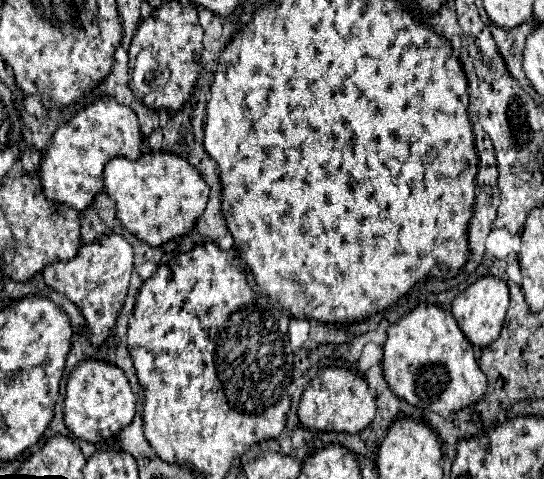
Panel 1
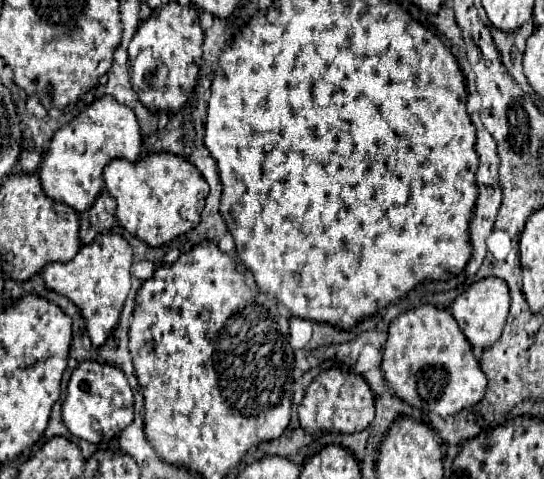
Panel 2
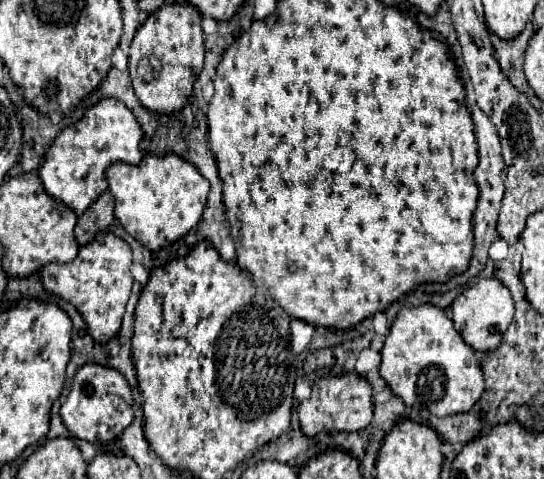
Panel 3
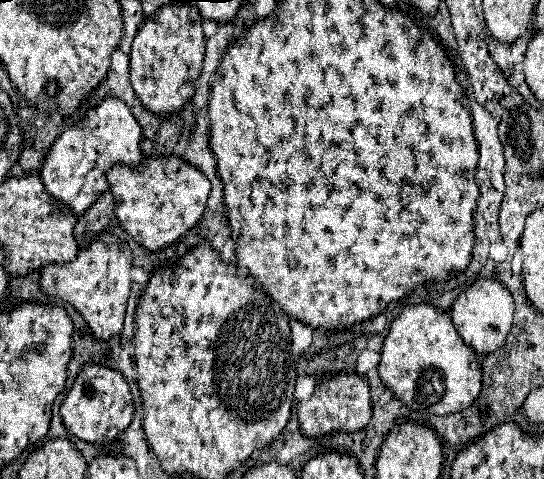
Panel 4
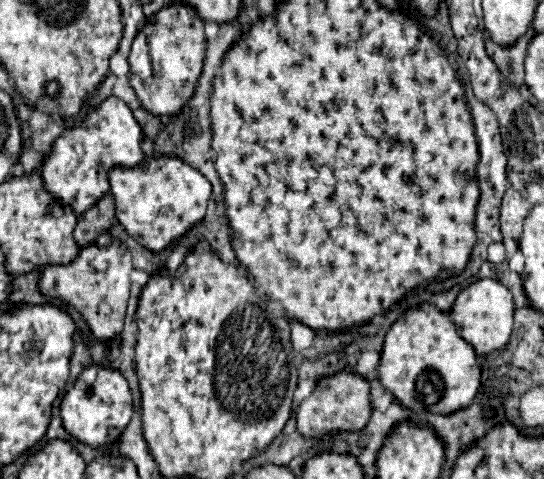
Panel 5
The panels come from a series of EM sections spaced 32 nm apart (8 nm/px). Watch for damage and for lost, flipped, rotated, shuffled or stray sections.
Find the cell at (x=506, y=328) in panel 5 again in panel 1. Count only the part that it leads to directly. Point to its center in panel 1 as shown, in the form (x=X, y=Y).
(x=480, y=311)

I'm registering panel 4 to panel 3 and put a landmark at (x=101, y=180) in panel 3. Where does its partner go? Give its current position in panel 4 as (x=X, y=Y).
(x=101, y=180)

